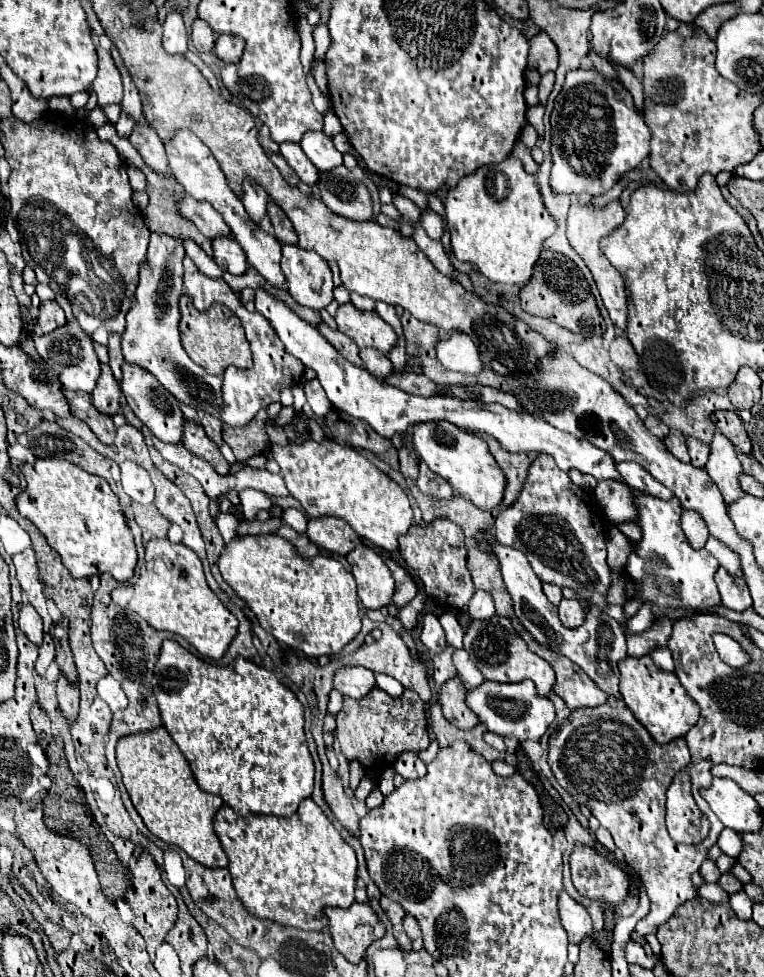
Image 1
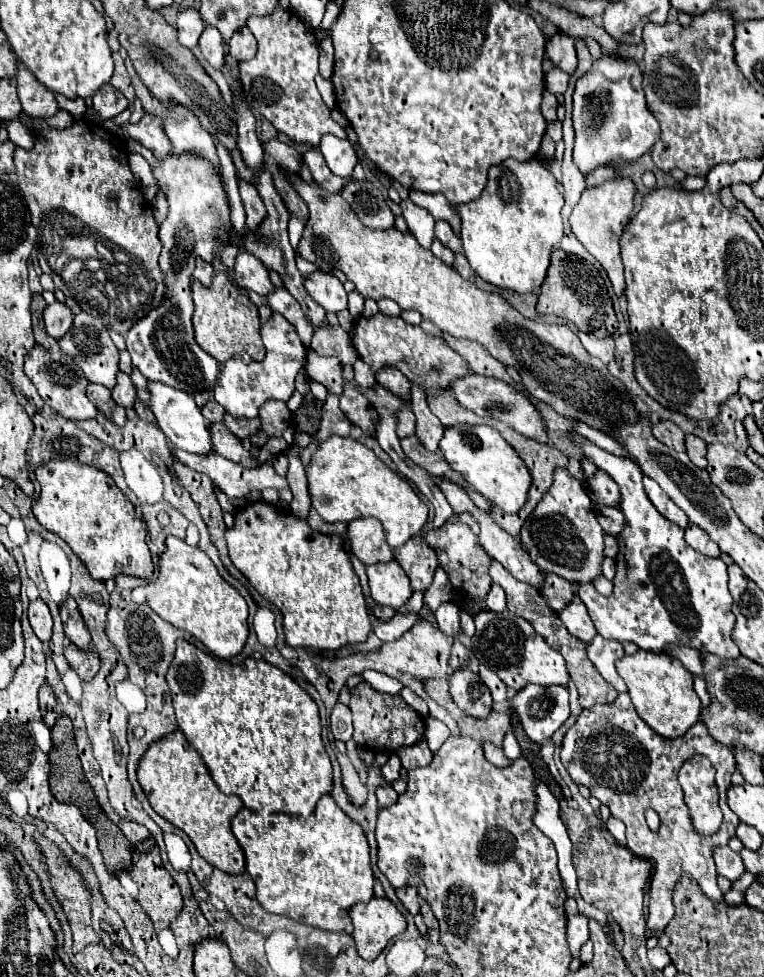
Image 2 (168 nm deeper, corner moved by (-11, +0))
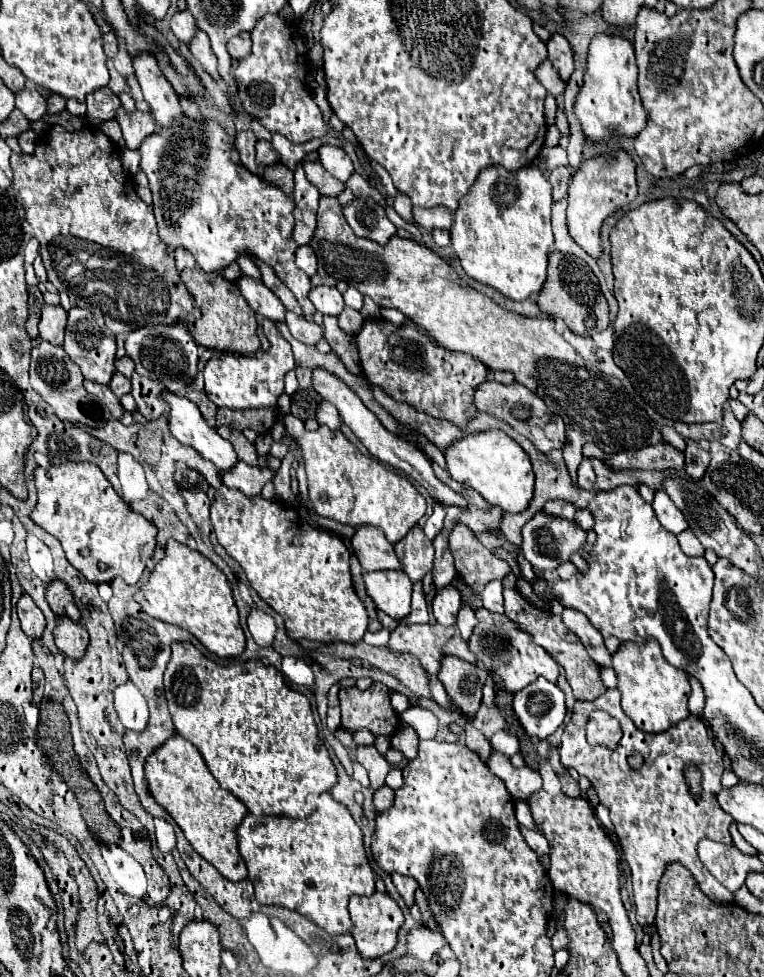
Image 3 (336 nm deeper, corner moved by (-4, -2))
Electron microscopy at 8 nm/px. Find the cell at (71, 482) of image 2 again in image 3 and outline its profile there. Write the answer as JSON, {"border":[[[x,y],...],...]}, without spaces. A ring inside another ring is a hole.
{"border":[[[66,462],[48,470],[34,470],[38,504],[32,522],[48,534],[56,536],[64,546],[70,564],[94,584],[122,578],[136,584],[156,548],[156,526],[142,514],[134,512],[112,488],[96,464]]]}

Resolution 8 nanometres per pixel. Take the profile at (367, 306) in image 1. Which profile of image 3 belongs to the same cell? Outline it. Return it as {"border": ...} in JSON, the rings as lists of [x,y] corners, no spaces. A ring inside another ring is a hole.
{"border":[[[344,308],[344,310],[338,314],[338,324],[340,324],[340,328],[342,328],[346,334],[354,336],[354,334],[360,332],[360,328],[362,328],[362,324],[364,324],[364,318],[362,318],[362,314],[360,314],[358,310]]]}

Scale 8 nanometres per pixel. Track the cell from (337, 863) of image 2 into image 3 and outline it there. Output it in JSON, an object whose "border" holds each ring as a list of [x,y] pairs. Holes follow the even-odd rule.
{"border":[[[328,792],[316,798],[314,810],[306,818],[288,818],[288,816],[254,816],[248,810],[248,816],[238,826],[238,848],[248,866],[248,880],[254,884],[256,900],[262,906],[282,906],[290,908],[310,922],[320,926],[328,934],[346,934],[352,932],[354,924],[348,914],[348,898],[352,894],[374,894],[374,870],[364,852],[362,830],[354,822],[346,806],[332,800]]]}

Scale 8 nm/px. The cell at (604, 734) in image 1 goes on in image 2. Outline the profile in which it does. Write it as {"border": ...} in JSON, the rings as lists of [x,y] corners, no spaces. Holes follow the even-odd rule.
{"border":[[[619,694],[613,704],[585,708],[577,722],[567,730],[561,744],[561,762],[567,768],[571,780],[579,786],[587,786],[591,796],[595,796],[601,804],[605,804],[611,814],[627,826],[627,848],[649,862],[653,862],[651,890],[649,890],[649,916],[647,928],[653,932],[663,932],[671,918],[675,916],[673,892],[677,882],[689,874],[711,900],[723,900],[723,892],[717,888],[717,872],[713,862],[713,848],[725,846],[739,826],[737,814],[733,814],[727,806],[727,788],[731,786],[731,774],[735,772],[735,758],[725,746],[713,742],[709,734],[705,734],[705,726],[697,722],[689,728],[689,732],[677,740],[661,738],[653,732],[635,712],[635,706],[629,694]],[[693,754],[703,754],[711,760],[717,770],[717,790],[719,790],[719,806],[723,810],[721,832],[717,832],[717,840],[699,840],[693,832],[689,814],[685,810],[681,786],[677,782],[677,772],[687,758]],[[645,808],[657,810],[661,818],[659,832],[651,832],[645,822]]]}

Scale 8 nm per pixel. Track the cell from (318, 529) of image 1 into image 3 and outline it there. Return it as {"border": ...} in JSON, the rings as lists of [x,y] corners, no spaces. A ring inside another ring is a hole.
{"border":[[[360,526],[352,538],[352,548],[366,572],[372,570],[400,570],[402,564],[394,546],[386,540],[384,532],[376,526]]]}

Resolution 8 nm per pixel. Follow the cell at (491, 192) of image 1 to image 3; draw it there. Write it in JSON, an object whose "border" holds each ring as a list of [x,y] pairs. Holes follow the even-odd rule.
{"border":[[[530,164],[530,166],[526,166],[526,168],[520,168],[518,172],[506,172],[504,168],[498,168],[498,166],[488,166],[488,168],[480,170],[480,174],[478,174],[476,182],[470,186],[468,194],[458,200],[458,210],[454,212],[454,224],[452,224],[452,228],[450,228],[452,246],[454,246],[454,250],[456,250],[456,254],[458,254],[460,262],[462,262],[464,272],[466,272],[470,278],[478,280],[478,282],[496,288],[498,292],[502,292],[502,294],[508,296],[510,300],[518,300],[518,302],[520,302],[520,300],[526,300],[526,298],[530,298],[532,294],[536,294],[536,292],[542,288],[544,280],[546,280],[548,250],[550,250],[550,246],[552,246],[552,242],[554,242],[552,226],[550,226],[550,210],[552,210],[552,186],[550,186],[550,182],[548,182],[548,176],[546,176],[544,172],[540,172],[540,168],[538,168],[536,164]],[[470,228],[474,230],[474,238],[470,238],[470,234],[468,234]]]}

